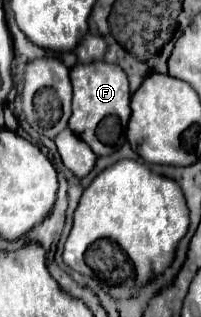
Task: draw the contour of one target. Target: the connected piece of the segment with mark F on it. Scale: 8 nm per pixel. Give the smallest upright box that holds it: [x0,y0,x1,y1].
[70,62,130,140]

